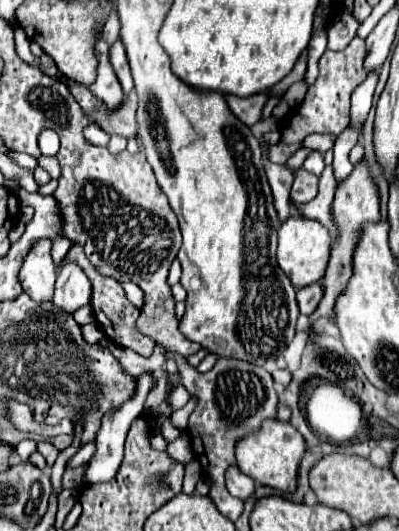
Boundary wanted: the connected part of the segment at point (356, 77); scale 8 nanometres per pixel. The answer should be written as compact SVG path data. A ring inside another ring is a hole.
M358 36L342 52L324 52L324 56L320 58L320 76L314 82L314 86L308 88L302 106L296 108L296 114L286 118L280 142L270 148L270 162L284 164L300 148L300 142L308 134L314 134L314 132L332 134L332 136L342 134L342 130L350 122L348 118L350 116L350 94L366 78L364 66L362 66L364 56L366 56L366 46L364 46L364 40Z

